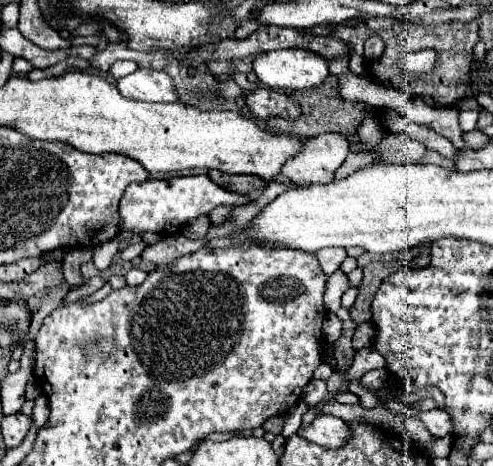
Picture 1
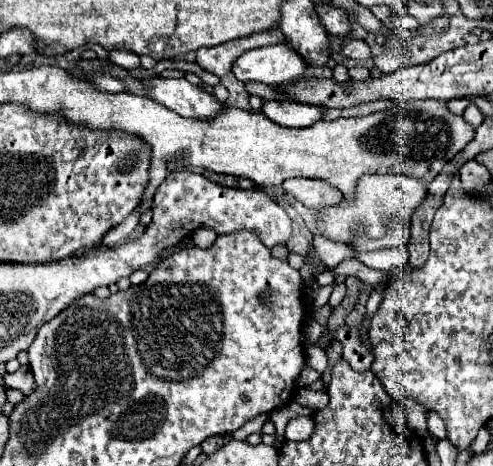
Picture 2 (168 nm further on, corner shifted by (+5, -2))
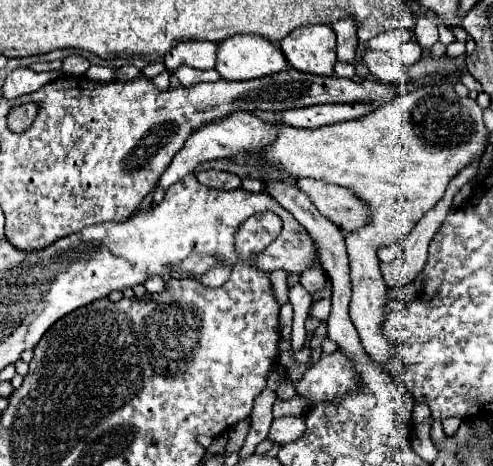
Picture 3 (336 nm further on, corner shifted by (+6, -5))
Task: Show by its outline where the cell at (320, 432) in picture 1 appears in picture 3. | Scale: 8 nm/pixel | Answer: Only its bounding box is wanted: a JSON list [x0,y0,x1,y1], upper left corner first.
[268,415,306,445]

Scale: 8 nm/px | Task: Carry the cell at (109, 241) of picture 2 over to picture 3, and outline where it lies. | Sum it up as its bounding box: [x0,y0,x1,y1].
[158,111,278,189]

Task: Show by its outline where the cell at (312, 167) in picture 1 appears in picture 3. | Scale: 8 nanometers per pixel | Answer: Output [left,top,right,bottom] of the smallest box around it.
[296,179,370,231]

